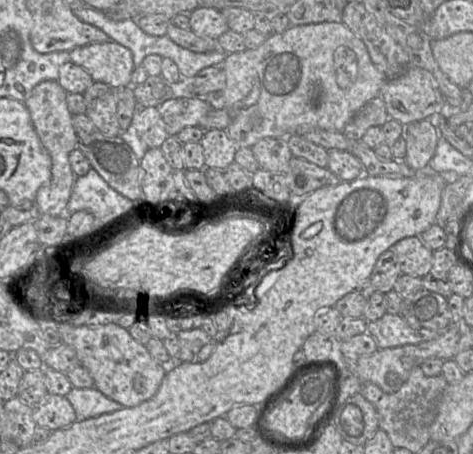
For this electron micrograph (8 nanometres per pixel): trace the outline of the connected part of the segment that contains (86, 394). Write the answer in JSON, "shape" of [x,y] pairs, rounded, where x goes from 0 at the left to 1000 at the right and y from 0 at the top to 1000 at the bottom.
{"shape":[[[154,852],[137,874],[152,892],[163,925],[180,925],[262,899],[201,852]]]}

